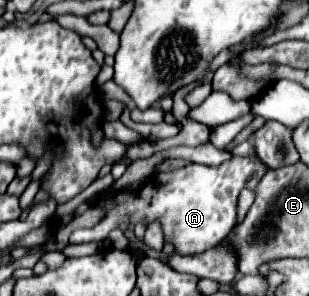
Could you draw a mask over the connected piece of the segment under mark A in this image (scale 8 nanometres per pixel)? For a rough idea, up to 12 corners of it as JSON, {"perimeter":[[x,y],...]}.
{"perimeter":[[233,156],[151,174],[133,196],[69,244],[105,240],[119,224],[159,220],[181,254],[215,246],[235,226],[243,188],[267,166]]}

